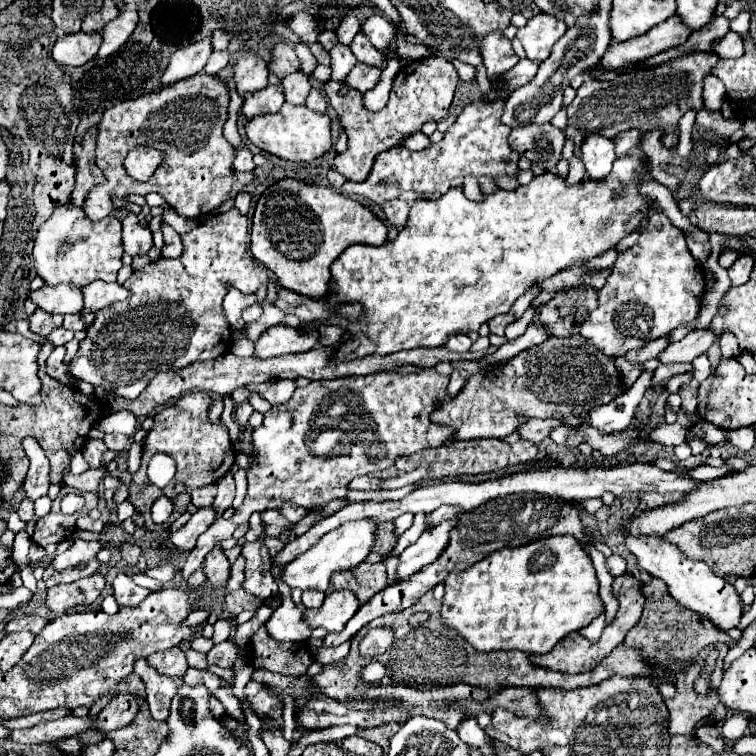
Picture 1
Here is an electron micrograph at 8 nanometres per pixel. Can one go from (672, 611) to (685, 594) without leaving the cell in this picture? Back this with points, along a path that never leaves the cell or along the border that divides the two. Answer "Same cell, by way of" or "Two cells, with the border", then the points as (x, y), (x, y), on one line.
Two cells, with the border (653, 577), (659, 578), (667, 584), (668, 590), (676, 602), (679, 602), (683, 607), (694, 610), (701, 617), (710, 620), (721, 631), (727, 631)

